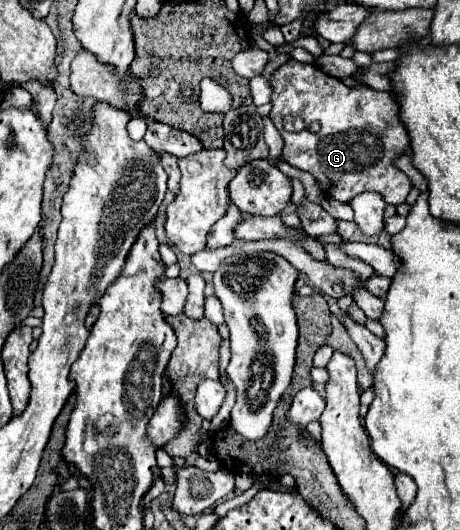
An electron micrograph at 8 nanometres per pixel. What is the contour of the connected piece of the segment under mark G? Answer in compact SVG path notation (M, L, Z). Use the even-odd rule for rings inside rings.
M289 59L281 69L275 71L275 75L271 77L271 85L273 85L271 105L273 105L273 109L271 109L269 117L285 141L281 157L289 165L311 173L319 185L319 189L329 199L349 203L353 197L357 197L363 191L375 191L383 197L385 203L399 205L405 201L405 197L409 195L409 189L411 189L409 177L395 167L395 159L399 159L411 145L409 133L407 133L405 125L401 123L399 103L393 99L391 91L377 91L377 89L371 89L369 85L365 85L361 81L359 71L355 73L355 79L359 85L347 87L339 79L321 71L317 65L299 63L293 59ZM287 115L301 115L303 123L305 123L303 131L287 133L283 127Z

